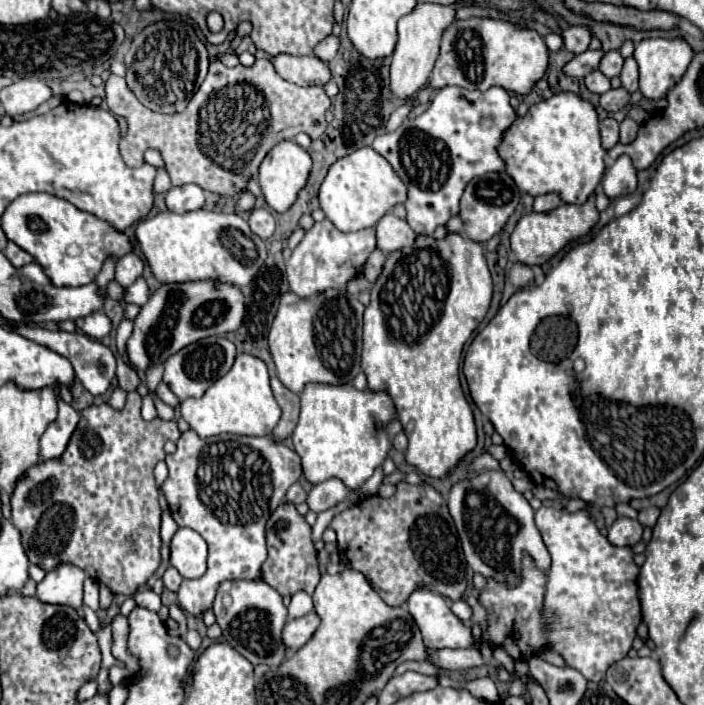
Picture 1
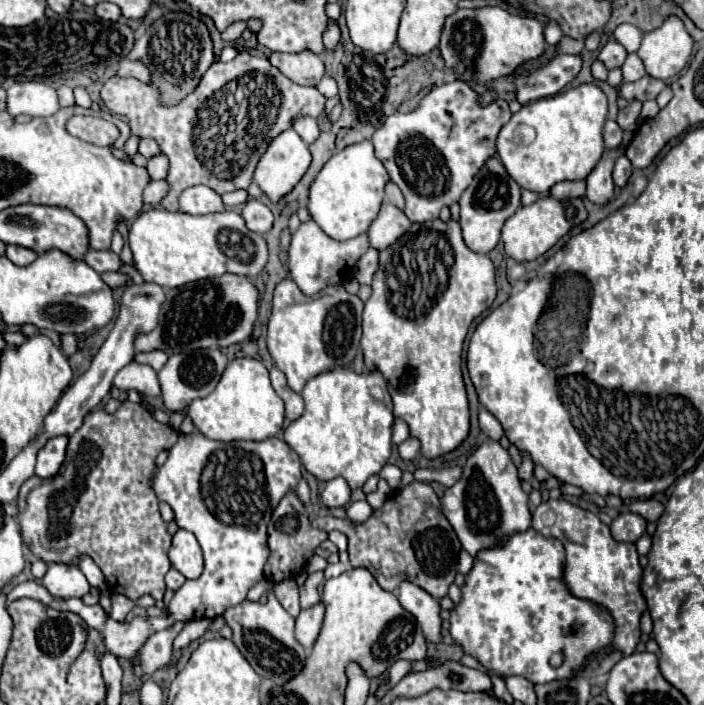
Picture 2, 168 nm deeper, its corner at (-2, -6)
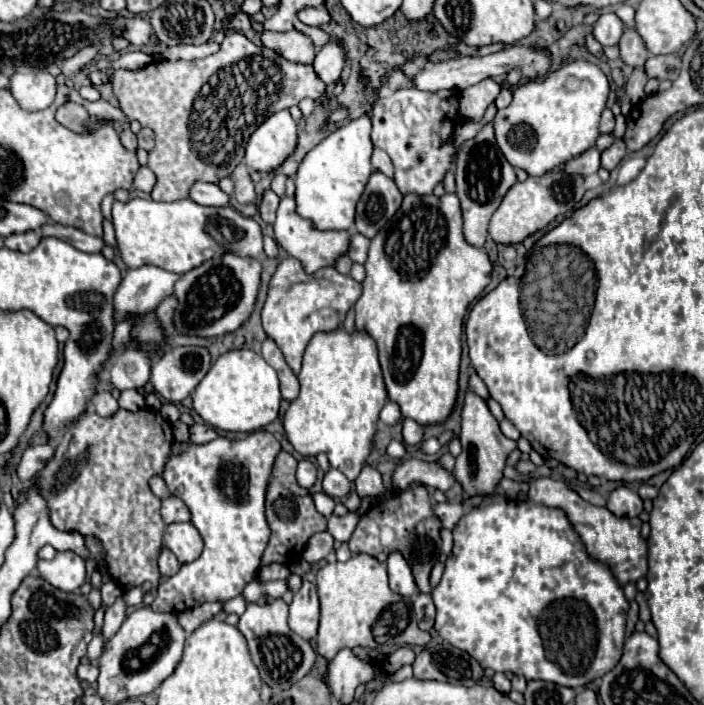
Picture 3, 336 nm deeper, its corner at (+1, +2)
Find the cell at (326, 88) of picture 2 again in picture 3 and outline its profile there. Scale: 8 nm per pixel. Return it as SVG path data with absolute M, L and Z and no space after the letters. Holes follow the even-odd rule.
M328 42L314 60L314 72L318 72L318 78L324 84L336 84L340 78L340 72L344 68L344 50L338 42Z

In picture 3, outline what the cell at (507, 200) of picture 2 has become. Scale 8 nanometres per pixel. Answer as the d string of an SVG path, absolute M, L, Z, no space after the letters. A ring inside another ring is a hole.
M486 124L476 138L466 140L458 152L456 162L456 196L462 204L464 214L464 238L476 246L482 248L488 238L488 224L492 214L496 212L498 204L502 202L502 196L516 184L516 172L508 164L508 160L502 156L500 148L494 140L492 124Z

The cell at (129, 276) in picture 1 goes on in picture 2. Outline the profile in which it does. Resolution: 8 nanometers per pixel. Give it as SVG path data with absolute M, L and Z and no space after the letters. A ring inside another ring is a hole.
M89 248L87 254L85 254L85 262L99 274L109 272L109 270L119 270L119 266L121 266L121 258L111 250L93 250L93 248Z

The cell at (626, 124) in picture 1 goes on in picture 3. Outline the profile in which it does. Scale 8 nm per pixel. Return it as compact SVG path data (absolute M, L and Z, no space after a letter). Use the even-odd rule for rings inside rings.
M634 68L634 72L626 80L626 96L628 96L628 100L632 104L638 104L640 100L646 98L646 92L644 92L646 82L648 82L648 78L646 78L644 70L642 68Z

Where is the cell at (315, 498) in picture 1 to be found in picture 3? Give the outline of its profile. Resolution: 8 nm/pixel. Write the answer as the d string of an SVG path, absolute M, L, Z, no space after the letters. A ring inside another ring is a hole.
M330 468L326 474L324 474L324 480L322 480L322 486L324 486L324 492L330 496L330 498L346 498L350 488L352 488L352 482L336 468Z

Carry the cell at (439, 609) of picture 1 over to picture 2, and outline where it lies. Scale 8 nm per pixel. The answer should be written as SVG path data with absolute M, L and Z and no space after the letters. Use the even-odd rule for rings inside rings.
M403 580L397 588L397 596L401 606L411 612L423 628L427 642L441 642L441 618L439 618L439 602L429 596L423 588L415 586L409 580Z

